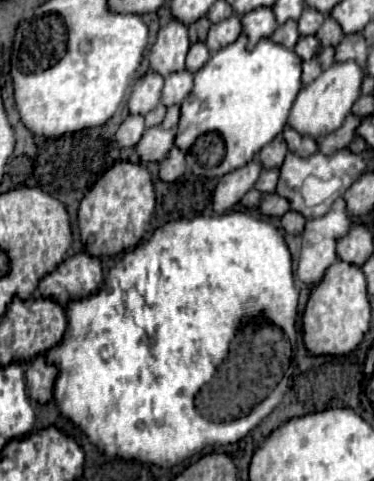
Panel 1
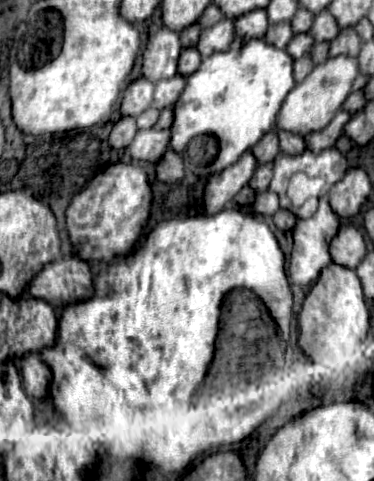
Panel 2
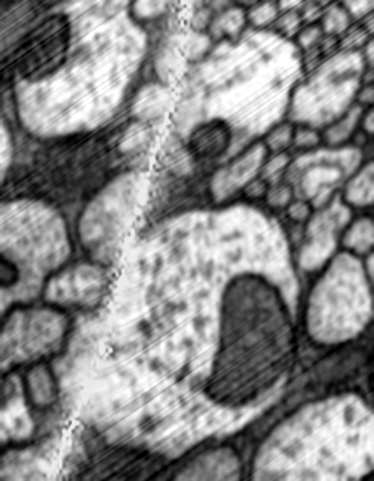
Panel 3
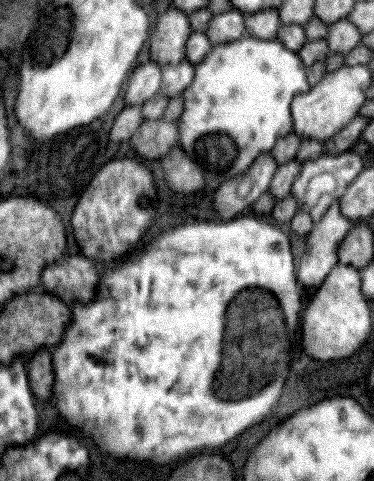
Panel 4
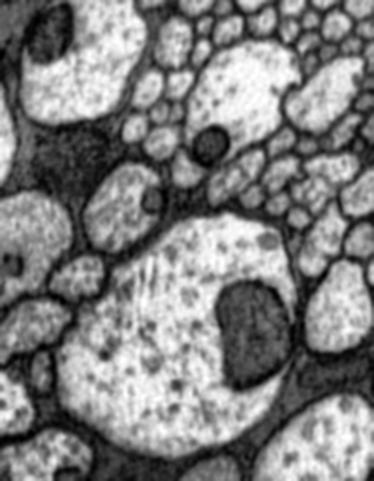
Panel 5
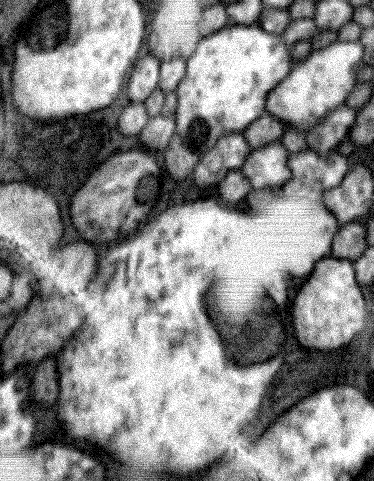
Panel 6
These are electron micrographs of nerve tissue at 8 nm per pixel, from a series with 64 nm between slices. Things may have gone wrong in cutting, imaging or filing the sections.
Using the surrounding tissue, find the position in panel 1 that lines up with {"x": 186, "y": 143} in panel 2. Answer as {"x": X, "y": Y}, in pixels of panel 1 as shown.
{"x": 193, "y": 142}

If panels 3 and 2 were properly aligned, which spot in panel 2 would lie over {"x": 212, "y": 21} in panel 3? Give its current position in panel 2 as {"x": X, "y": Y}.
{"x": 202, "y": 37}

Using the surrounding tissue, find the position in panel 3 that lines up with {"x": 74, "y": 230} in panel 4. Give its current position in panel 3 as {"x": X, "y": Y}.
{"x": 82, "y": 234}

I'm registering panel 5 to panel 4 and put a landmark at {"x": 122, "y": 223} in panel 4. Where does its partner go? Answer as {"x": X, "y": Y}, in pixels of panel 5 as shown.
{"x": 133, "y": 218}

